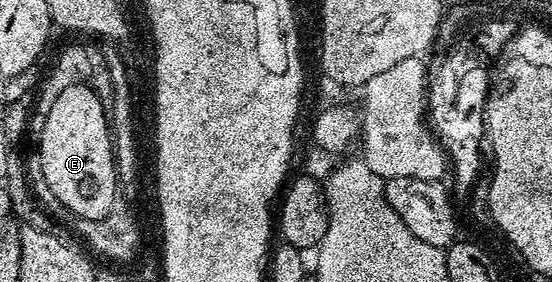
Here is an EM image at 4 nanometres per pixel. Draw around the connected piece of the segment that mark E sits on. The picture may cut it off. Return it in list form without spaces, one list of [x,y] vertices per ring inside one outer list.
[[[89,83],[68,86],[68,90],[60,93],[52,110],[48,110],[48,118],[44,122],[44,134],[36,146],[36,155],[42,163],[44,182],[48,182],[48,190],[72,210],[72,214],[80,219],[105,220],[116,208],[114,199],[120,190],[119,167],[116,163],[116,145],[112,139],[112,124],[108,119],[108,108],[102,105],[103,97]]]

